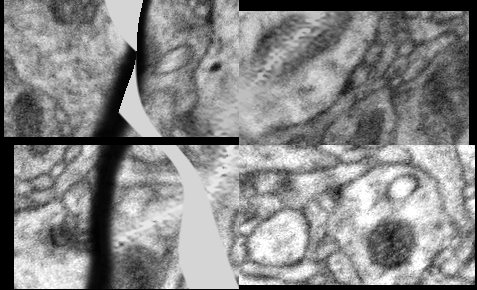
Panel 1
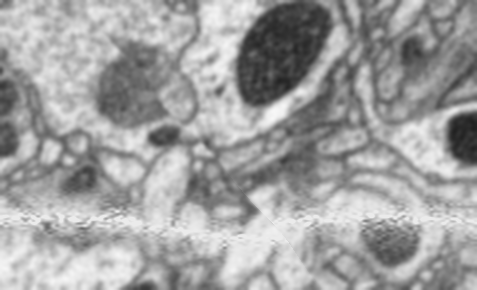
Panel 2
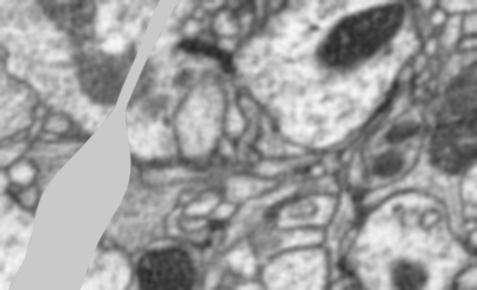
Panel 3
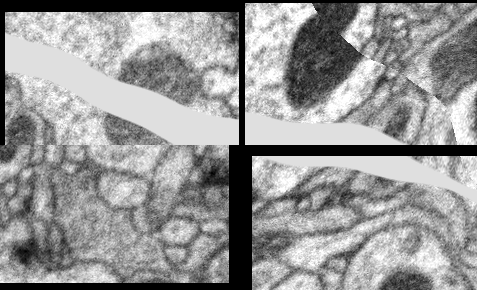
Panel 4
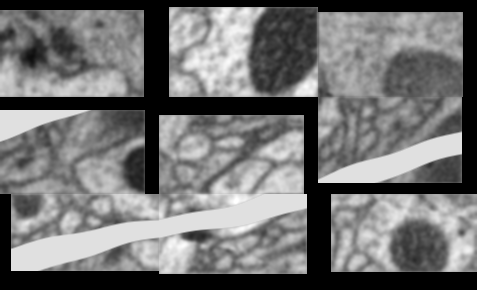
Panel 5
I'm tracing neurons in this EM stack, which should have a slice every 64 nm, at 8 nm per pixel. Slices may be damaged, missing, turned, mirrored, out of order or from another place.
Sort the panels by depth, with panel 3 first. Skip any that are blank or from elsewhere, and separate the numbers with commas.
3, 1, 4, 5, 2

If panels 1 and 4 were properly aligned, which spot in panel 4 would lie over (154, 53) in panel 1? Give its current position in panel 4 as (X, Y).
(186, 75)

